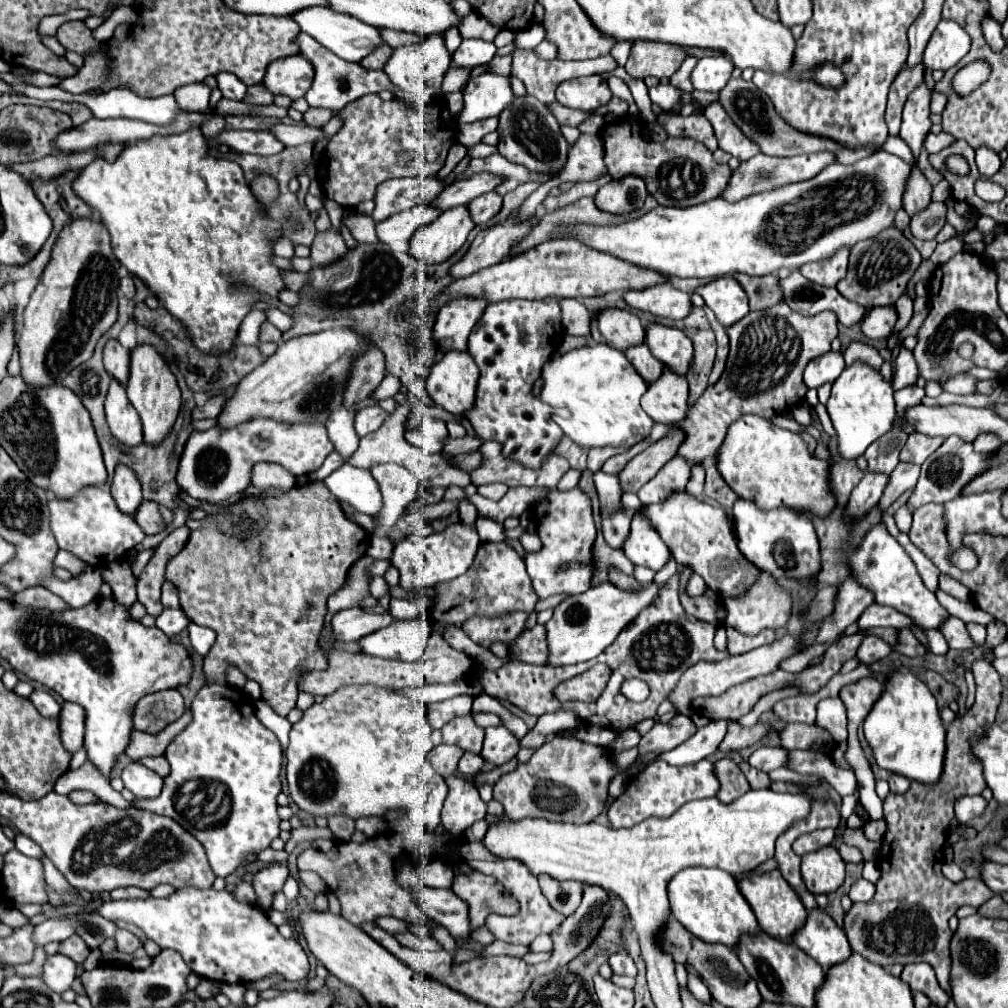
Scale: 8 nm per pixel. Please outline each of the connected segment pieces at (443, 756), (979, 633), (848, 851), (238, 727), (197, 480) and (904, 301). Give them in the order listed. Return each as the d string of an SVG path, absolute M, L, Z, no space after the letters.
M437 745L435 749L431 749L429 753L429 761L433 765L433 769L443 775L443 777L451 777L457 773L457 763L463 755L463 749L459 749L457 745Z
M967 623L967 629L969 629L969 633L971 633L971 637L973 637L973 641L975 641L977 645L983 645L983 643L985 643L985 637L987 637L985 625L979 625L979 623Z
M842 842L839 847L839 853L845 863L863 863L863 855L859 849L851 847Z
M205 683L205 685L199 689L199 693L195 695L195 699L193 699L193 703L191 703L191 711L193 711L191 723L169 743L169 747L167 747L167 751L165 751L165 757L167 757L167 761L169 761L169 765L171 765L171 773L169 773L169 777L165 777L165 785L163 785L161 795L159 795L157 799L143 799L143 801L137 801L137 805L143 807L143 809L147 809L147 811L153 811L153 813L157 813L157 815L171 817L171 819L175 819L183 829L191 831L191 833L197 837L197 841L199 841L201 845L205 845L205 849L207 849L207 861L209 861L213 873L215 873L217 877L227 877L227 875L235 872L240 866L246 864L245 857L248 854L254 853L258 855L262 850L270 847L271 841L273 841L275 837L279 837L279 821L281 821L281 819L279 819L279 815L277 815L277 801L275 801L275 799L277 799L277 795L281 793L279 771L281 771L283 751L281 751L281 747L279 747L277 737L257 719L257 715L255 715L255 701L253 701L243 689L239 689L239 687L221 685L221 683Z
M265 417L245 421L245 423L231 427L231 429L223 429L217 425L207 431L193 431L191 433L191 437L185 445L181 463L179 463L177 483L189 497L193 497L197 501L221 503L221 501L227 501L235 495L241 495L251 485L251 471L253 471L255 463L261 463L261 461L277 463L277 465L283 465L283 469L287 469L291 475L299 477L299 475L309 475L309 473L317 471L331 451L333 451L333 443L327 437L325 425L305 425L305 423L287 425L287 423L281 423L275 419L265 419Z
M904 291L901 294L901 297L895 303L899 317L895 324L895 329L891 331L891 335L895 333L901 333L903 329L908 325L912 315L913 315L913 301Z

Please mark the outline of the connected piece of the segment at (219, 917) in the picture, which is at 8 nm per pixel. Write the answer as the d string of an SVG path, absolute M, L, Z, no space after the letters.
M179 889L167 899L129 899L107 901L97 911L105 919L123 919L135 923L161 949L175 949L183 961L203 979L219 983L251 983L269 975L281 975L285 981L303 981L309 973L309 961L295 939L279 935L269 917L255 905L239 903L229 891L215 889Z

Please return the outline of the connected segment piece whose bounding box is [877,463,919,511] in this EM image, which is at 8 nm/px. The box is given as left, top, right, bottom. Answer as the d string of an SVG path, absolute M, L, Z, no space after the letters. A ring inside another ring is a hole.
M899 463L895 467L895 471L889 475L889 483L883 491L883 497L879 499L879 509L885 511L901 493L905 493L907 489L915 487L919 479L919 465L911 465L911 463Z

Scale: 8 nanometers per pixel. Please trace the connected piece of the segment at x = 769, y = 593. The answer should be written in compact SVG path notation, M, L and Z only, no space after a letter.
M759 571L755 585L751 585L751 589L747 589L747 595L723 599L723 607L725 607L723 627L733 627L743 635L755 635L755 633L761 633L763 629L777 631L779 627L787 625L787 621L791 617L791 605L793 605L793 601L791 601L789 591L785 591L777 583L777 579L771 577L771 573Z

